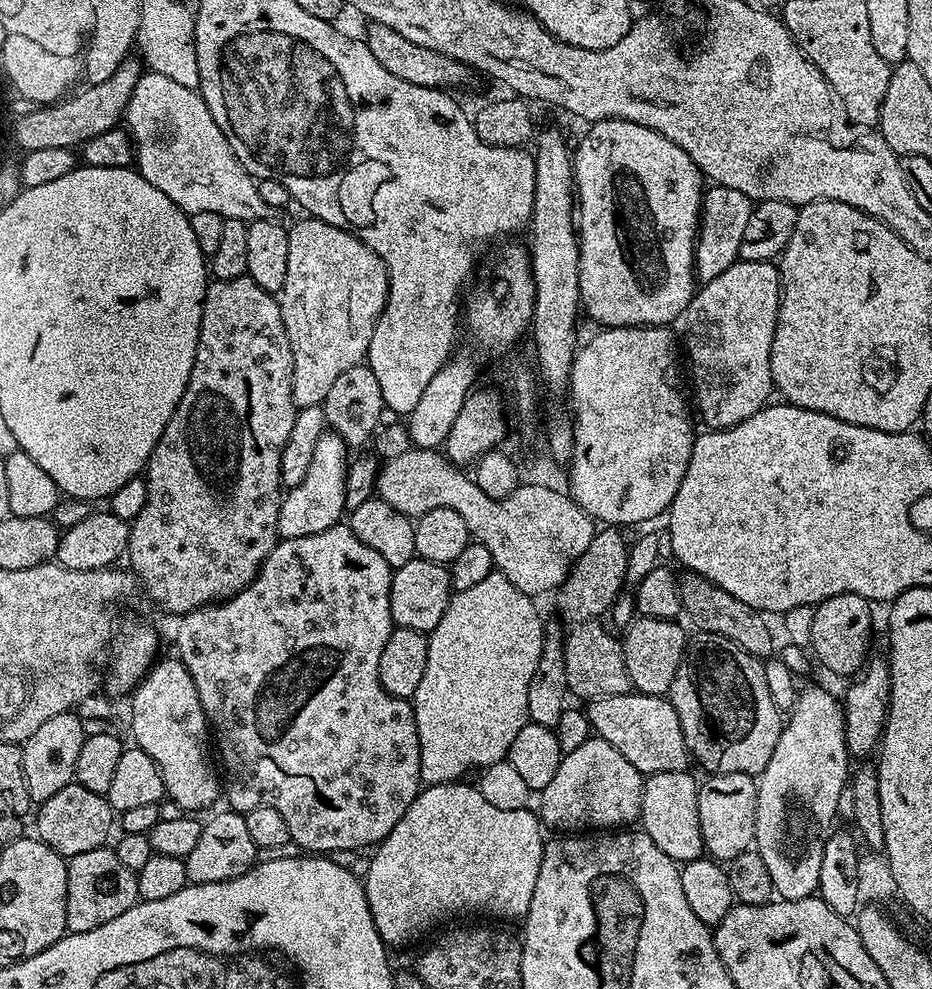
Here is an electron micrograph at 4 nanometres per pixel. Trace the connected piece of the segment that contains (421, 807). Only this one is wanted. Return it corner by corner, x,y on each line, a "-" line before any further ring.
455,782
449,784
430,785
425,787
410,802
406,814
398,818
398,826
386,834
386,838
381,840
375,847
375,852
367,870
364,873
363,885
364,893
367,895
367,904
370,906
371,916
374,918
375,928
379,936
384,939
385,945
389,949
395,950
403,944
408,944
411,940
416,940
427,928
435,926
439,920
444,920
447,916
456,916
459,912
481,912
484,916
493,916
496,920
516,920
523,921
530,910
530,898
534,898
534,882
538,882
538,870
542,866
542,854
546,843
546,836
540,833
540,824
536,821
534,813
527,807
520,810
498,810
492,803
486,802
479,789
472,784
465,782

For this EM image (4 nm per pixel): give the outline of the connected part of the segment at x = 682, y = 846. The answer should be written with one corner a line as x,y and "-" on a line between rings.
688,770
663,772
647,777
640,807
642,831
652,839
654,846
658,846
658,850
662,850
662,854
677,862
698,860
705,855
698,822
698,780
690,773

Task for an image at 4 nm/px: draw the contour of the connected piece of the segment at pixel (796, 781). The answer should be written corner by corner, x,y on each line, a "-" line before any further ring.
808,688
796,697
796,706
781,727
778,746
766,770
762,770
756,785
756,842
755,851
759,852
766,870
772,879
775,891
781,900
797,900
813,895
820,886
822,870
823,843
819,838
827,837
836,816
836,803
839,795
850,782
850,757
846,746
844,729
844,709
841,701
836,700
824,688

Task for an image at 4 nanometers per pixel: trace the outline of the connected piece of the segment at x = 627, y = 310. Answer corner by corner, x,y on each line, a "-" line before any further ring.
597,120
592,128
574,148
572,170
574,173
574,191
578,201
578,237
580,246
580,303
583,315
597,320
604,328
658,328
671,325
685,315
688,304
698,287
696,279
696,233
700,226
702,197
706,191
705,177
700,174
700,167
670,138
638,126
638,122
629,120

